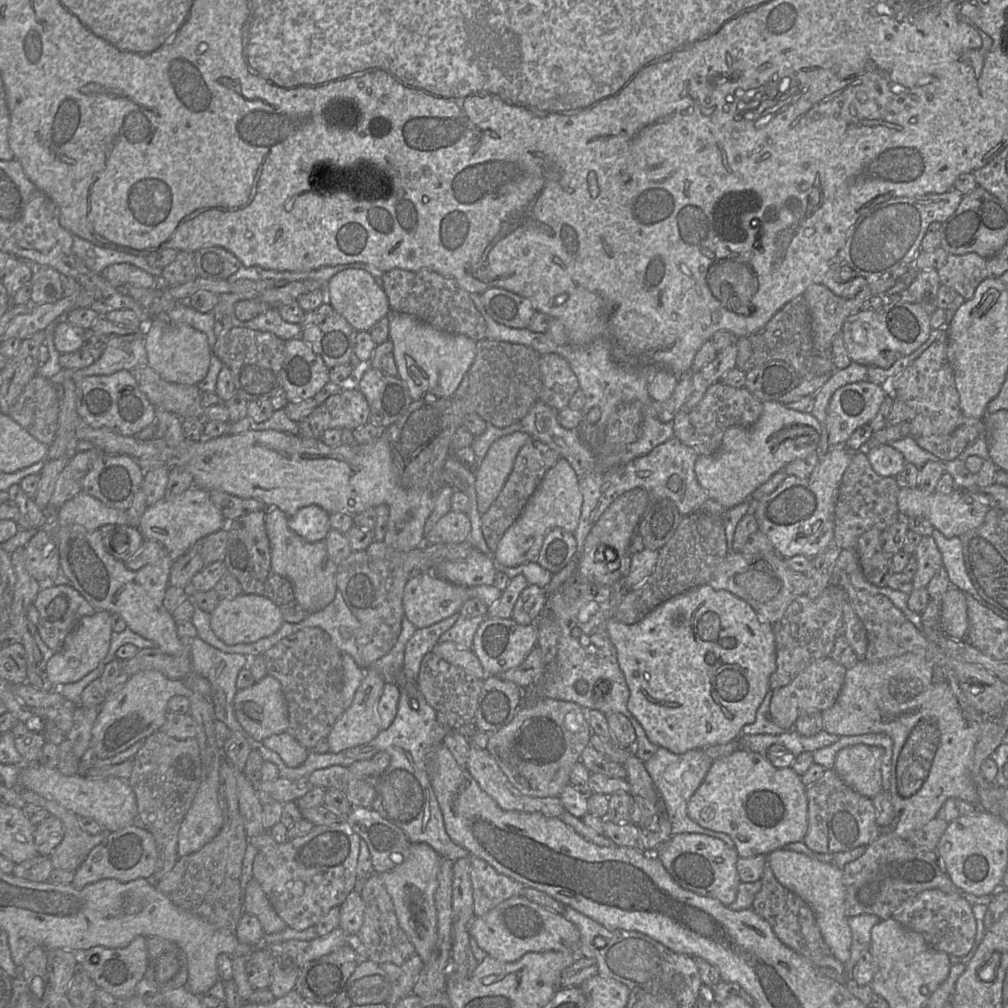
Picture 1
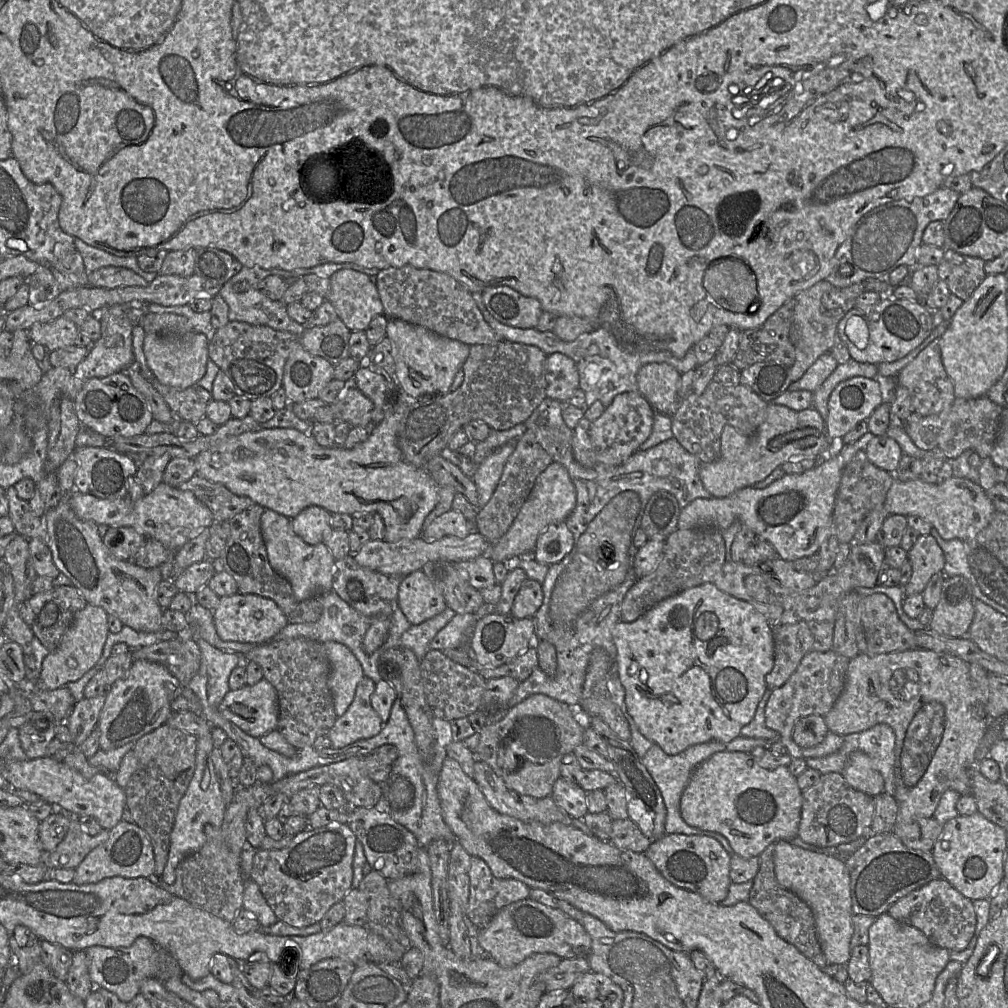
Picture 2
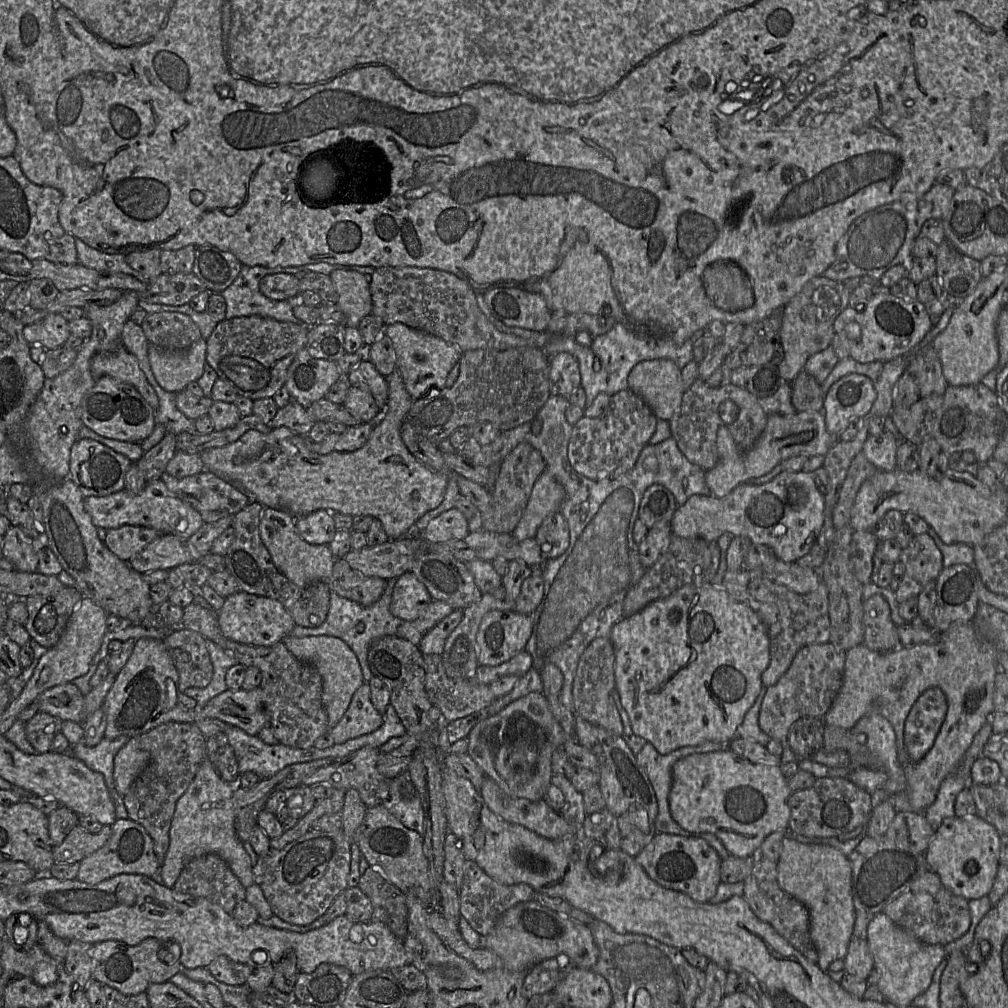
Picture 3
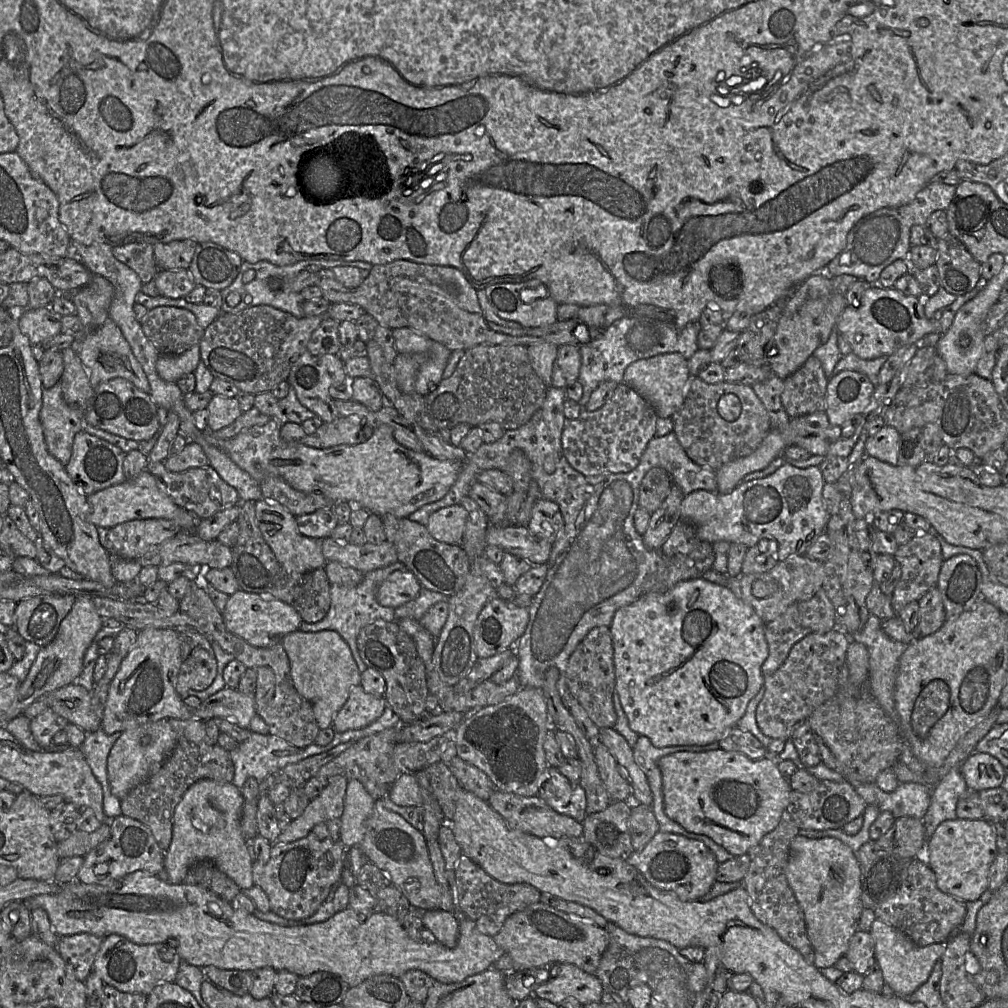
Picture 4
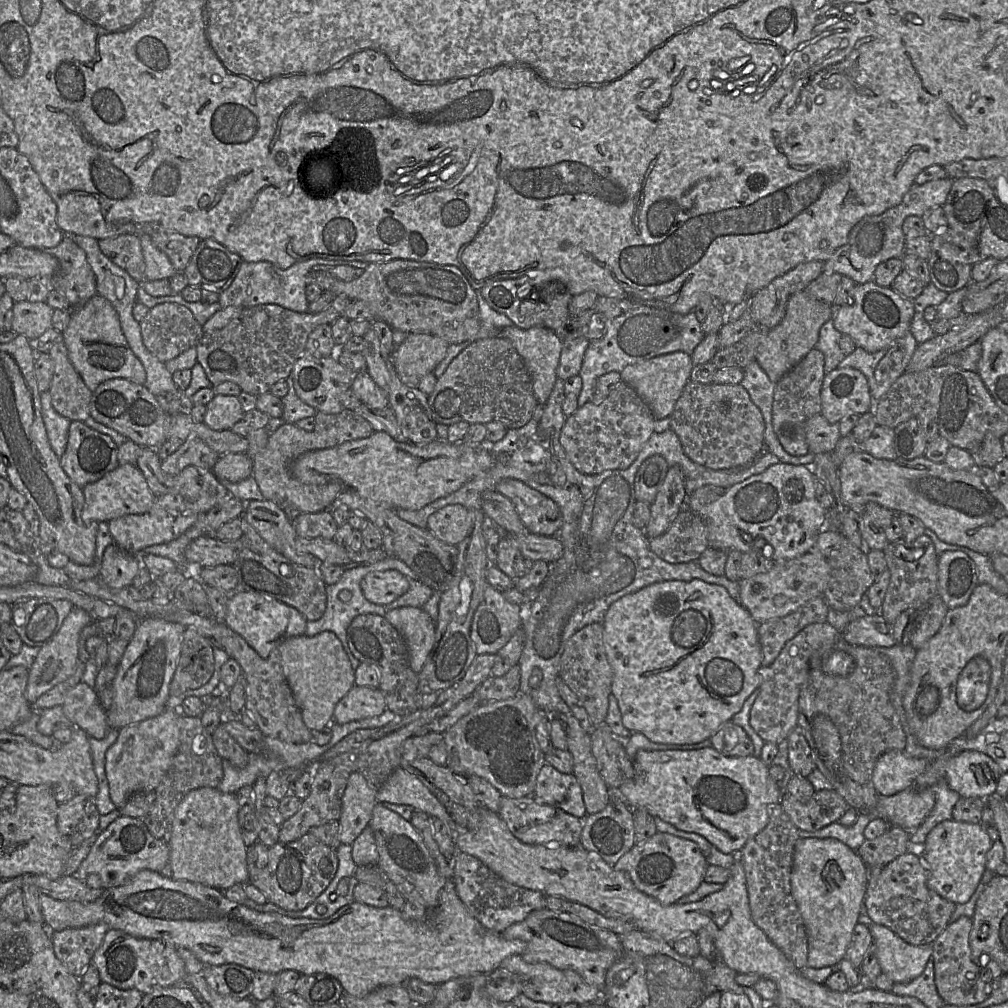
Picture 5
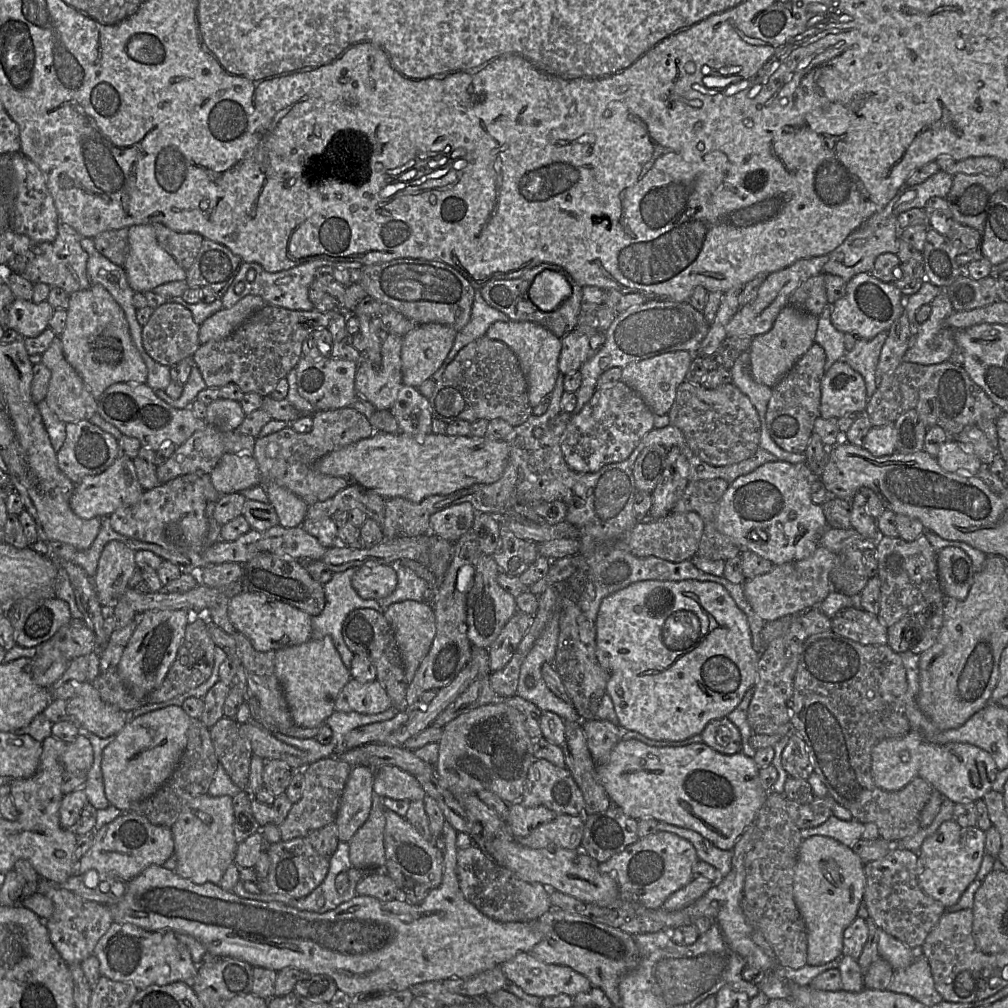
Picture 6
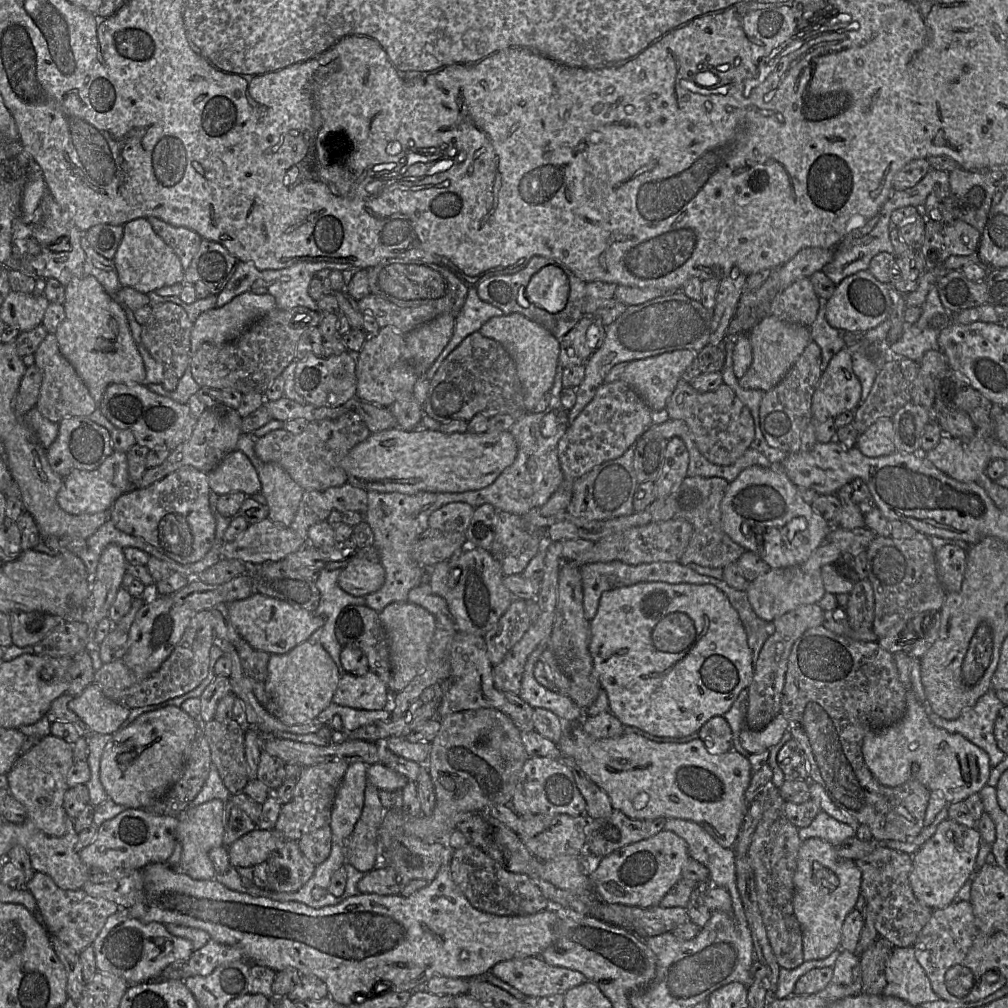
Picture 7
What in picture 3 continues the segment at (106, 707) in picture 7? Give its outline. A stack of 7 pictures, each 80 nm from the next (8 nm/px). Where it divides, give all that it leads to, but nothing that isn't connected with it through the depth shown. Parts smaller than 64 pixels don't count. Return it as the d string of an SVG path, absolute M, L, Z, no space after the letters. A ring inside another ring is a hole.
M73 683L61 684L45 690L35 702L39 711L62 721L81 722L85 696Z

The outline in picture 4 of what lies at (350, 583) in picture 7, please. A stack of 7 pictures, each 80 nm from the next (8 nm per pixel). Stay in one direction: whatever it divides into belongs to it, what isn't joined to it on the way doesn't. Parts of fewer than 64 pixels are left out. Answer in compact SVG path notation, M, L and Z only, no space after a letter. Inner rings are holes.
M410 570L394 571L378 587L377 602L384 607L398 608L415 600L422 585Z

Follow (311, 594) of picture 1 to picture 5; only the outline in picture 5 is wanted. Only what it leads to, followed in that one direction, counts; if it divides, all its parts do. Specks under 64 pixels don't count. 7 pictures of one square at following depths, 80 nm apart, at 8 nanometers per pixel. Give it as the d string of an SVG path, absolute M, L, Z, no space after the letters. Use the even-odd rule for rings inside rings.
M268 500L245 503L247 521L272 548L296 564L317 568L319 560L314 555L296 550L297 532L283 509Z

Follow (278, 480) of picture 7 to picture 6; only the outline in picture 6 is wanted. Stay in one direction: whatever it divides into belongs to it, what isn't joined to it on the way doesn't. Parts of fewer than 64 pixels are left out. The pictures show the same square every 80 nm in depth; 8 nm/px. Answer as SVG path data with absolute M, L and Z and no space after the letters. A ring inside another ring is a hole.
M269 485L266 494L278 515L281 526L291 528L302 525L308 508L303 499L278 485Z

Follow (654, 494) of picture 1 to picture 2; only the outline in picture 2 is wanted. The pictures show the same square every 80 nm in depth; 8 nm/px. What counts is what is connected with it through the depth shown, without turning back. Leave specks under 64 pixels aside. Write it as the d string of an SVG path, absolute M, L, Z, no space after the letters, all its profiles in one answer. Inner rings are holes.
M546 397L524 423L519 423L508 430L491 429L485 440L476 443L476 451L473 457L473 462L479 465L507 442L520 439L528 429L535 434L536 440L549 453L553 461L562 464L567 469L576 489L575 508L565 520L567 527L573 534L574 546L571 552L560 562L549 565L547 575L542 582L543 603L534 615L535 638L537 642L546 640L555 646L557 653L557 672L555 676L550 677L539 666L535 668L526 680L519 683L516 692L509 701L509 707L512 708L533 694L545 694L550 698L568 704L575 711L579 711L579 703L590 655L595 648L603 648L613 659L612 675L609 680L611 698L620 707L627 719L631 731L629 742L639 758L642 758L653 745L653 742L641 734L628 712L625 703L625 689L617 671L617 648L612 636L614 626L617 622L621 621L620 613L624 597L627 591L637 581L634 571L634 558L638 552L638 548L633 544L633 537L637 529L640 528L647 502L657 491L664 490L671 493L678 501L681 509L697 498L708 499L713 496L705 489L700 479L699 470L701 461L689 453L675 437L647 450L637 450L625 462L617 466L605 464L598 464L594 467L582 466L573 456L573 430L563 420L563 408L564 404L560 401ZM655 459L661 459L670 465L668 476L659 476L655 473L652 466L652 462ZM672 478L677 478L680 481L680 487L676 488L672 485Z

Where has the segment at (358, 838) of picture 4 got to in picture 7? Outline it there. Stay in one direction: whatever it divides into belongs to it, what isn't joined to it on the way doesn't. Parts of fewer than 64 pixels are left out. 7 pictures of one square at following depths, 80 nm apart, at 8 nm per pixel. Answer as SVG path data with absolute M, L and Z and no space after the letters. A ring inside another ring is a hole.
M364 762L349 765L338 789L332 810L330 828L333 843L344 842L358 822L365 799L368 766Z

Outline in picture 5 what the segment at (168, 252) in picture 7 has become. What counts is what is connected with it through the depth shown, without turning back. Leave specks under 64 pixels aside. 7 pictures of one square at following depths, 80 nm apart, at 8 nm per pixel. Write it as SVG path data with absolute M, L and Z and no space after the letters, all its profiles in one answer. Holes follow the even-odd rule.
M149 234L140 235L139 240L145 262L146 281L169 279L177 273L168 256L153 244Z

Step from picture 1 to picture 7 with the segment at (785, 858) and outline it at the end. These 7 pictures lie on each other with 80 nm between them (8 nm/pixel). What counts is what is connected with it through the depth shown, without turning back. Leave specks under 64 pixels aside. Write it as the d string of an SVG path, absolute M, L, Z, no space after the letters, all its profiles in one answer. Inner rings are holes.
M810 838L799 849L793 881L793 907L803 932L804 961L824 959L840 947L845 918L861 895L862 872L854 861L840 858L836 847Z

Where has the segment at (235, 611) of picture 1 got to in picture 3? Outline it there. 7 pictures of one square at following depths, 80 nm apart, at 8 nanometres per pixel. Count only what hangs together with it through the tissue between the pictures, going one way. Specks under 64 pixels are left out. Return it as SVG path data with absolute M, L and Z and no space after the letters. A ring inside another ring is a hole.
M238 590L225 598L217 612L219 627L227 638L248 645L270 646L282 641L295 627L295 621L276 599Z

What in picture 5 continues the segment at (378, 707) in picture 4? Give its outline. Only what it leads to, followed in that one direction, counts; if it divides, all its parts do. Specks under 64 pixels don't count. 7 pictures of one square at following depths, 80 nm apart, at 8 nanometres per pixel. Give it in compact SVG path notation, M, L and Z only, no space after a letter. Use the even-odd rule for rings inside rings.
M355 685L335 706L333 719L346 724L380 716L386 708L385 696L379 688Z

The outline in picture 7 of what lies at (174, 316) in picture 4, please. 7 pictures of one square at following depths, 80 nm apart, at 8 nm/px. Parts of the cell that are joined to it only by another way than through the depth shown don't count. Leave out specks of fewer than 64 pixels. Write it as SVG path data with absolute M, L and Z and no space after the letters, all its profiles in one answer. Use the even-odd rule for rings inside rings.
M164 302L153 306L142 325L141 341L156 361L166 364L175 355L190 354L192 328L183 307Z

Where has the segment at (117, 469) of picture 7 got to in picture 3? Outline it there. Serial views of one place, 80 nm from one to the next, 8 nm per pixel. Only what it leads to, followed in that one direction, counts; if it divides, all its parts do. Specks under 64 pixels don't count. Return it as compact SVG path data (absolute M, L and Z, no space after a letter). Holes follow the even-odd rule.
M161 479L147 482L138 494L123 489L107 496L86 496L84 508L97 528L108 530L126 524L138 525L155 529L162 535L175 535L181 540L188 540L204 524L200 513L169 491Z

